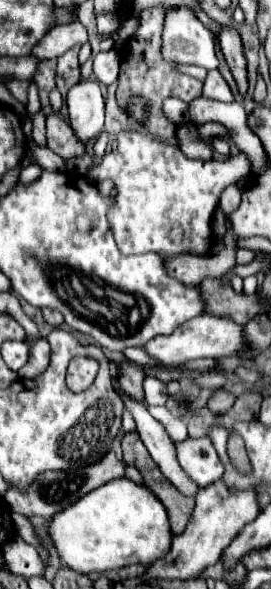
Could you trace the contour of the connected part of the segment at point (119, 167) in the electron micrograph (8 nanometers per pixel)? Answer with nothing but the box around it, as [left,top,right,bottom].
[88,130,250,262]

